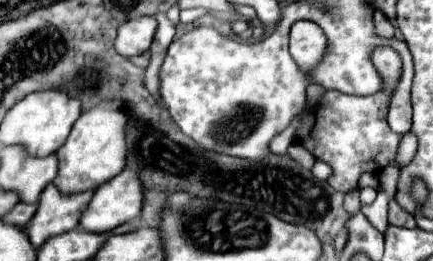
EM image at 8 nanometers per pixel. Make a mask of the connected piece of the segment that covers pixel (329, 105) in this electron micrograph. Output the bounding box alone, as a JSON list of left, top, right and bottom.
[295,47,401,193]

